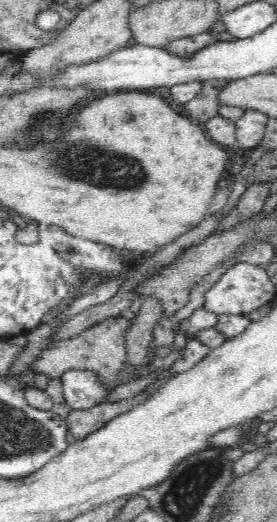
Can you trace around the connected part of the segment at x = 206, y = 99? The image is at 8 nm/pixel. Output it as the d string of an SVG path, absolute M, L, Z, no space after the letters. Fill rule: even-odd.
M205 80L202 91L187 104L185 110L199 120L199 124L206 123L210 118L219 116L219 92L230 84L229 80Z

